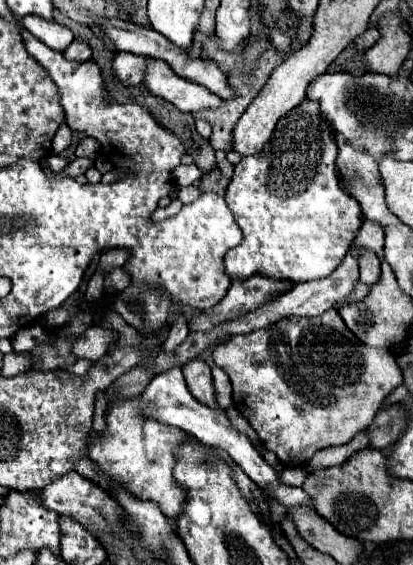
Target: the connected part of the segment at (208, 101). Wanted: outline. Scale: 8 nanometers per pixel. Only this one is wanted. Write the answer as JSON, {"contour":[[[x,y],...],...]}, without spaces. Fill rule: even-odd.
{"contour":[[[149,58],[143,78],[143,86],[159,98],[175,104],[179,110],[197,112],[213,106],[221,106],[221,98],[209,92],[205,86],[189,82],[177,76],[163,60]]]}

